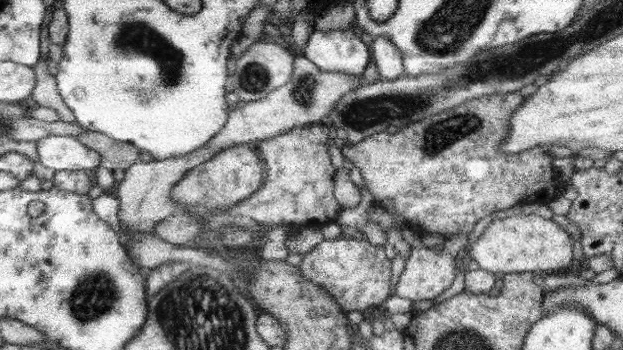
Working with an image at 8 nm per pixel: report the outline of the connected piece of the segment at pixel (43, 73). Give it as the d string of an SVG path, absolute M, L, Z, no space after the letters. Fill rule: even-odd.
M46 50L41 51L41 59L34 65L36 83L29 101L37 106L49 107L59 115L59 121L75 123L71 109L65 105L55 83L55 76L48 72L48 58Z

